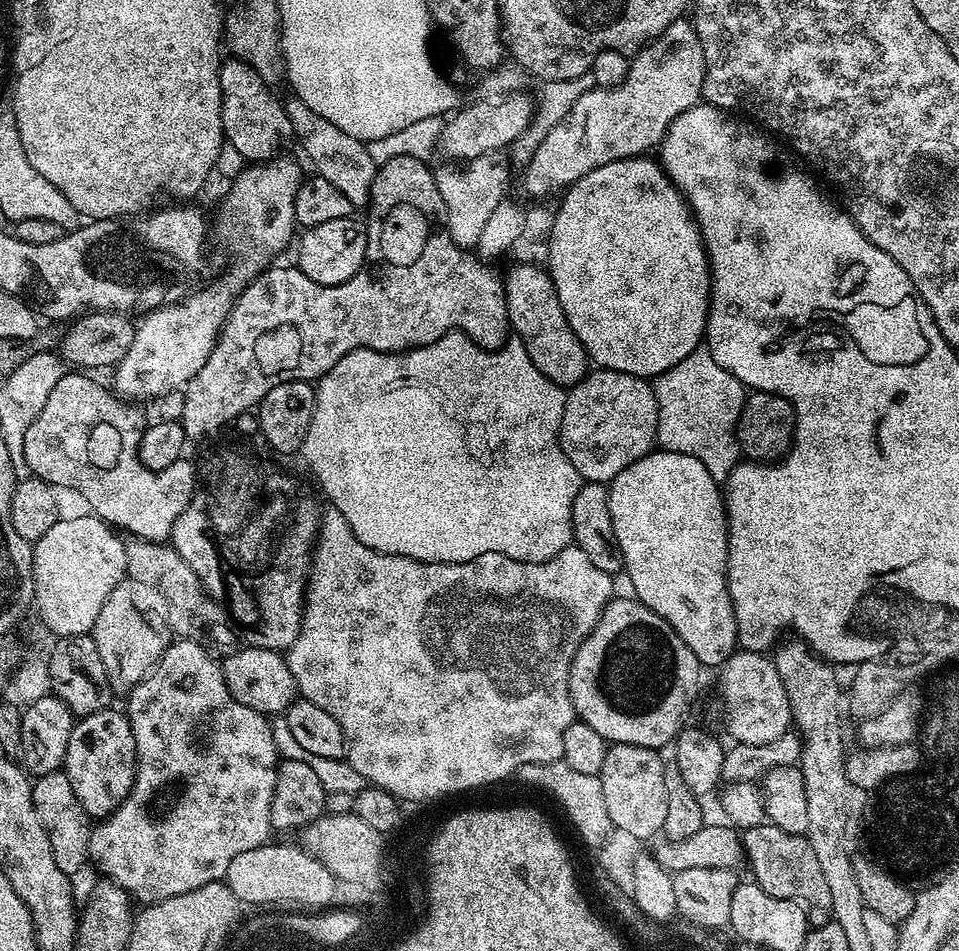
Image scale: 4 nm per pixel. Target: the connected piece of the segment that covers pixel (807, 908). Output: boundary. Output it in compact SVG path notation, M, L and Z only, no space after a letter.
M765 822L753 828L743 829L742 839L744 845L744 859L747 867L752 867L751 879L766 894L774 894L774 898L786 898L798 906L804 908L804 913L812 928L820 928L832 920L832 899L830 898L830 886L822 874L822 865L818 863L818 857L814 855L814 846L810 846L807 835L799 836L782 830L771 822Z

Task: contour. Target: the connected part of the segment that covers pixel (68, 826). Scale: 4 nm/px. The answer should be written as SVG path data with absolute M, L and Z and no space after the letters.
M62 770L42 774L32 780L32 801L34 810L46 830L46 838L50 838L50 850L54 850L54 863L58 865L58 870L62 870L70 877L74 874L74 870L79 870L83 864L89 863L88 851L94 827L93 821L78 802L78 797Z

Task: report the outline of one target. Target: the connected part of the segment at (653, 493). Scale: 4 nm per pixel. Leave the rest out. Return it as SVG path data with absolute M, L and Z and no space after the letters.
M663 450L647 452L638 462L626 466L622 474L615 476L608 484L608 497L610 498L610 522L614 526L614 538L620 547L624 559L623 571L628 572L628 580L632 583L635 599L640 600L654 610L665 622L675 630L678 638L690 646L690 650L700 659L701 665L715 664L721 666L737 651L736 613L728 589L728 514L724 511L724 498L721 485L714 478L710 478L710 470L698 462L698 458L690 458L690 454L674 454Z

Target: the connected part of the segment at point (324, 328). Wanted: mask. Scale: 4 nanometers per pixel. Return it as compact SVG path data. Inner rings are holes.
M392 157L389 160L383 161L376 169L376 178L373 181L370 203L366 208L369 216L369 220L366 220L368 230L366 261L384 260L376 269L368 266L358 274L354 274L354 278L350 278L346 282L335 284L334 286L322 286L321 284L315 284L310 278L306 278L306 274L302 274L299 267L269 267L267 270L261 271L260 275L255 277L237 295L232 309L229 310L224 318L224 327L220 330L220 337L216 339L216 344L212 348L210 358L206 358L206 366L202 366L202 370L198 370L198 374L194 374L194 378L189 380L186 385L184 393L185 405L179 421L183 424L185 437L189 441L200 440L203 436L208 436L211 432L218 431L223 424L228 424L231 420L236 419L236 428L242 435L248 436L251 432L253 434L259 433L260 418L253 409L259 405L261 400L266 398L266 394L270 394L270 390L274 390L274 386L278 386L282 382L290 382L291 380L319 381L320 377L326 375L347 352L353 352L356 348L369 348L375 352L406 352L410 348L421 348L427 344L433 344L438 338L442 338L453 330L464 331L478 347L485 348L487 352L492 352L507 342L510 338L510 325L508 323L508 307L506 306L506 294L504 293L504 282L501 273L496 273L492 269L495 267L489 266L485 261L480 259L479 255L473 254L469 249L460 248L451 240L448 229L445 227L445 211L442 194L438 190L437 173L433 169L428 169L424 164L426 164L425 161L418 157Z

